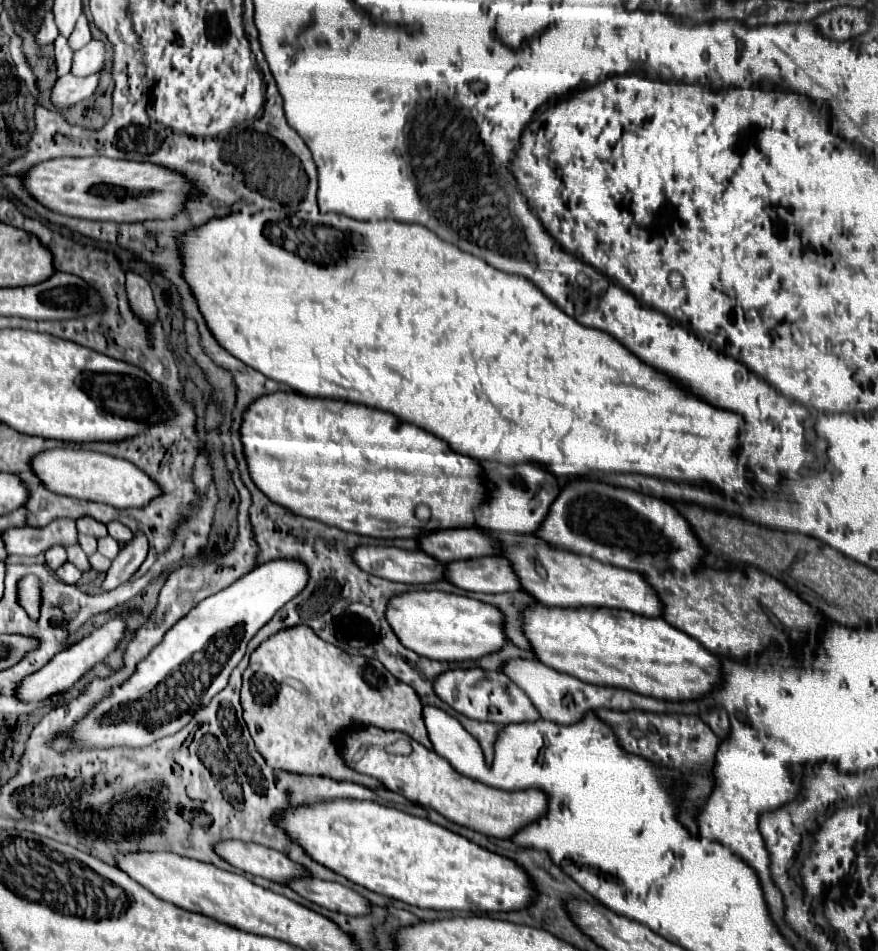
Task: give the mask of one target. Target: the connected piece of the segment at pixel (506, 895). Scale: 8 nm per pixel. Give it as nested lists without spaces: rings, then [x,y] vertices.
[[[317,801],[315,805],[289,807],[281,811],[275,821],[277,827],[285,829],[287,837],[301,845],[313,861],[335,871],[337,875],[343,875],[355,885],[407,905],[439,911],[513,911],[529,905],[529,899],[533,897],[529,877],[507,857],[499,857],[497,853],[491,853],[461,835],[431,823],[429,819],[413,817],[375,801]]]

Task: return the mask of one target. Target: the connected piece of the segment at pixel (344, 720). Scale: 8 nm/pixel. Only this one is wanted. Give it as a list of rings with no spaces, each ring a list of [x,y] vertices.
[[[295,625],[271,635],[263,641],[249,659],[249,665],[243,673],[243,689],[241,689],[241,705],[243,705],[243,719],[255,739],[255,745],[269,745],[257,747],[257,751],[265,757],[271,767],[281,767],[289,773],[301,775],[321,775],[337,781],[351,781],[365,787],[383,787],[377,779],[369,775],[361,775],[345,765],[339,757],[337,747],[345,729],[375,725],[385,731],[403,731],[417,743],[431,749],[431,741],[427,737],[427,729],[421,715],[421,701],[417,693],[397,681],[377,659],[361,657],[361,655],[347,655],[339,647],[325,643],[315,631],[307,625]]]

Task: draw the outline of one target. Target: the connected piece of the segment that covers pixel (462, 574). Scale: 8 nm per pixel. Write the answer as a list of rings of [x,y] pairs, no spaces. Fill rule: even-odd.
[[[499,555],[453,561],[447,563],[445,569],[449,569],[447,581],[465,591],[505,593],[521,589],[519,579],[509,567],[509,561],[503,561]]]

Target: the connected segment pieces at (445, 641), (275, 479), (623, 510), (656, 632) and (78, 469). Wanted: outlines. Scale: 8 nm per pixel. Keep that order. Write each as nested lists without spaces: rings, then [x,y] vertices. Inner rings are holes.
[[[407,591],[393,595],[387,605],[387,623],[397,639],[415,653],[437,661],[477,659],[503,647],[503,615],[477,599],[443,591]]]
[[[273,393],[269,397],[259,397],[257,401],[253,401],[245,415],[243,415],[243,425],[239,429],[241,433],[241,441],[243,441],[243,451],[245,451],[245,459],[247,459],[247,467],[249,467],[249,475],[253,479],[253,483],[277,505],[285,505],[289,511],[321,521],[325,525],[333,525],[337,529],[343,531],[351,531],[351,533],[359,533],[359,535],[367,535],[367,537],[377,537],[377,539],[395,539],[395,537],[411,537],[417,539],[419,535],[427,535],[431,531],[437,529],[451,529],[451,527],[473,527],[473,519],[475,519],[475,509],[485,501],[485,485],[483,485],[483,473],[481,467],[475,459],[465,457],[457,451],[453,451],[445,441],[441,441],[439,437],[433,437],[431,433],[401,421],[399,417],[387,413],[387,411],[379,411],[373,407],[363,407],[357,403],[349,403],[349,401],[337,401],[337,399],[321,399],[321,397],[307,397],[301,393]],[[419,505],[427,505],[431,509],[431,517],[427,521],[419,521],[415,517],[415,509]]]
[[[573,481],[565,485],[537,535],[553,547],[589,555],[603,563],[639,573],[667,567],[671,571],[689,573],[703,557],[703,549],[689,529],[689,523],[671,503],[667,505],[663,499],[599,481]]]
[[[533,601],[523,609],[523,633],[541,663],[585,683],[621,687],[669,701],[701,697],[721,683],[721,665],[717,657],[713,657],[713,653],[709,653],[705,647],[697,645],[697,641],[691,637],[685,637],[685,633],[679,629],[673,629],[661,617],[649,619],[637,617],[637,613],[613,613],[613,609],[549,609],[547,605]]]
[[[57,447],[49,451],[45,449],[37,453],[37,457],[33,457],[29,465],[49,491],[59,495],[69,495],[75,499],[105,503],[117,509],[131,509],[127,505],[145,507],[149,499],[161,493],[157,483],[149,481],[149,477],[141,469],[137,469],[133,463],[105,455],[105,453],[97,453],[97,451],[85,451],[85,449],[73,449],[73,447]]]

